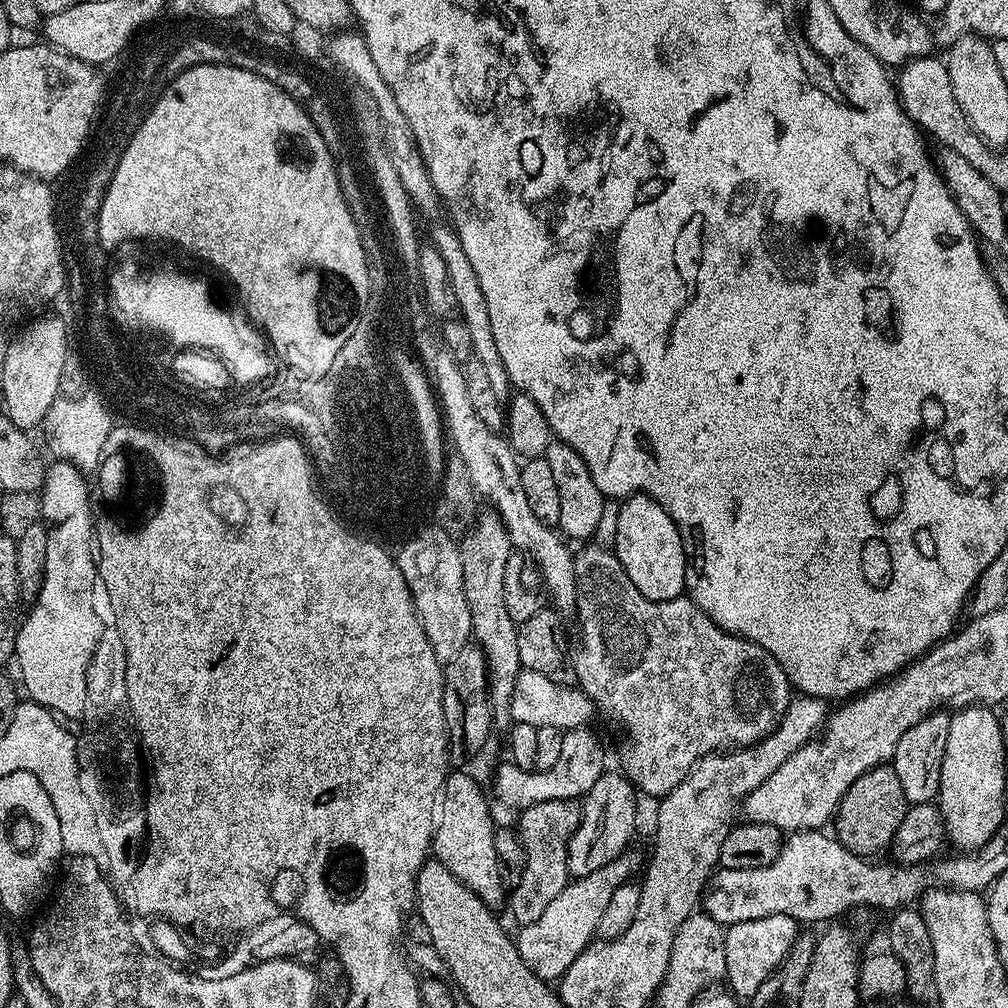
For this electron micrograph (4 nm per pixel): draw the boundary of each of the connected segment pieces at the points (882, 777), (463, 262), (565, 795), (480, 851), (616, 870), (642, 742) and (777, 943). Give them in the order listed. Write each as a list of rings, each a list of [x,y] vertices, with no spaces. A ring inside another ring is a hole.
[[[879,764],[869,772],[863,772],[846,790],[836,809],[834,817],[834,835],[840,845],[850,850],[855,856],[876,858],[880,851],[891,849],[892,839],[902,826],[902,820],[910,805],[902,794],[902,782],[898,782],[898,774],[888,764]]]
[[[447,223],[445,224],[440,224],[433,230],[432,240],[430,240],[431,247],[436,248],[438,254],[442,254],[442,259],[446,262],[446,270],[450,273],[450,290],[454,290],[456,299],[456,312],[459,319],[463,320],[466,327],[470,329],[470,346],[473,357],[478,362],[482,362],[494,394],[502,402],[507,401],[510,395],[510,385],[506,366],[502,362],[502,357],[498,354],[498,346],[494,342],[494,329],[490,326],[490,310],[486,306],[486,298],[482,294],[478,274],[474,274],[474,266],[470,266],[470,258],[466,258],[466,250],[462,250],[462,242],[455,229]]]
[[[585,726],[582,728],[565,729],[563,731],[562,749],[558,756],[558,762],[550,770],[544,772],[525,770],[510,760],[506,760],[504,764],[497,768],[494,776],[494,794],[497,800],[508,809],[514,810],[514,812],[521,812],[540,802],[578,800],[583,798],[591,787],[598,782],[598,778],[605,772],[607,765],[605,764],[604,750],[599,740],[589,730],[590,728]]]
[[[464,770],[449,771],[444,780],[444,790],[438,801],[438,819],[434,824],[431,851],[458,882],[462,882],[484,904],[503,905],[506,900],[504,875],[500,873],[498,854],[494,850],[492,812],[488,809],[488,800],[480,789],[480,784]]]
[[[625,854],[602,866],[602,870],[594,870],[594,874],[575,877],[562,890],[562,894],[558,894],[558,898],[546,906],[546,911],[542,913],[542,918],[538,918],[538,922],[523,925],[519,929],[520,933],[515,933],[516,949],[522,962],[539,980],[559,981],[570,962],[574,962],[574,958],[578,958],[578,954],[582,954],[593,943],[602,910],[606,910],[614,890],[629,883],[635,877],[632,876],[635,872],[635,858],[631,854]]]
[[[595,542],[585,543],[581,548],[584,549],[581,552],[577,551],[572,557],[574,578],[576,579],[574,616],[580,619],[580,649],[577,652],[575,649],[574,652],[576,684],[581,692],[585,692],[591,698],[593,705],[599,711],[601,708],[614,723],[620,724],[621,730],[624,731],[624,745],[620,748],[621,766],[619,765],[619,767],[622,769],[623,775],[627,776],[643,795],[645,792],[648,796],[662,798],[667,792],[674,790],[674,786],[678,786],[678,782],[682,782],[689,776],[692,772],[692,767],[702,757],[710,756],[713,752],[721,750],[731,750],[745,744],[756,744],[762,737],[768,736],[774,731],[781,718],[786,714],[789,704],[794,699],[794,689],[789,684],[788,675],[784,673],[782,666],[768,651],[754,642],[744,640],[741,636],[736,636],[733,632],[728,632],[726,629],[718,627],[693,600],[688,599],[687,595],[679,596],[673,600],[651,600],[646,598],[646,594],[642,594],[642,590],[638,590],[638,586],[634,586],[634,582],[630,582],[630,574],[626,574],[622,562],[616,557],[616,553],[612,548],[604,548]],[[654,672],[662,672],[658,688],[656,688],[656,674]],[[704,682],[706,684],[712,682],[712,686],[706,686],[708,692],[712,692],[712,714],[694,714],[694,716],[688,716],[688,714],[660,714],[660,712],[666,712],[666,708],[670,710],[672,706],[678,706],[678,698],[682,694],[688,696],[692,692],[692,688],[696,688],[696,686],[702,688]]]
[[[770,914],[766,918],[754,918],[750,922],[727,925],[725,936],[727,987],[737,998],[751,998],[770,978],[772,971],[786,958],[798,935],[798,922],[786,914]]]

